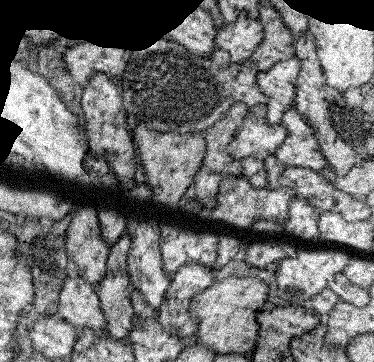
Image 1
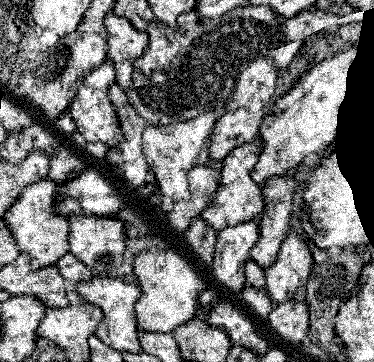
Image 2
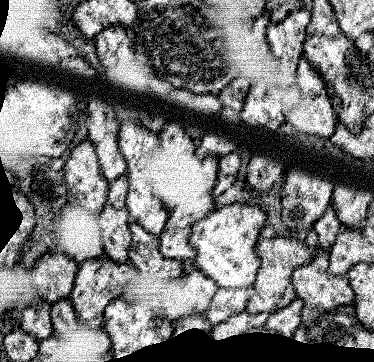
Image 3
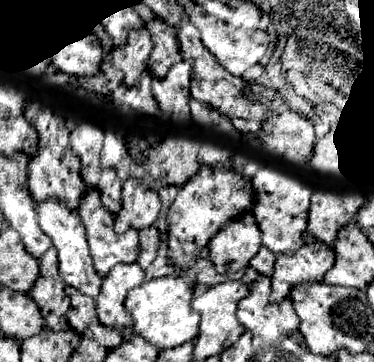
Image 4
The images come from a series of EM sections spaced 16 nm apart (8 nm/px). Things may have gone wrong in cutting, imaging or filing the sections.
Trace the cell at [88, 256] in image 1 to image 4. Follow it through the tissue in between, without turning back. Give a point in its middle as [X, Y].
[14, 268]

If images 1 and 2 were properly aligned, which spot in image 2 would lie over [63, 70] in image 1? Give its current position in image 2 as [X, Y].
[298, 56]

